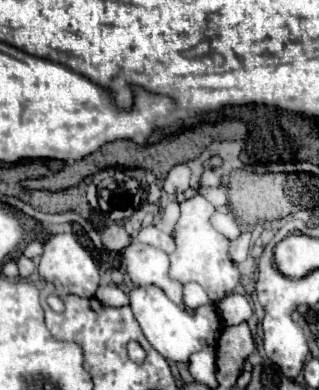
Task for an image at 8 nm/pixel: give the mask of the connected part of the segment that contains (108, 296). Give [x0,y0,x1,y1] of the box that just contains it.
[96,284,128,306]

